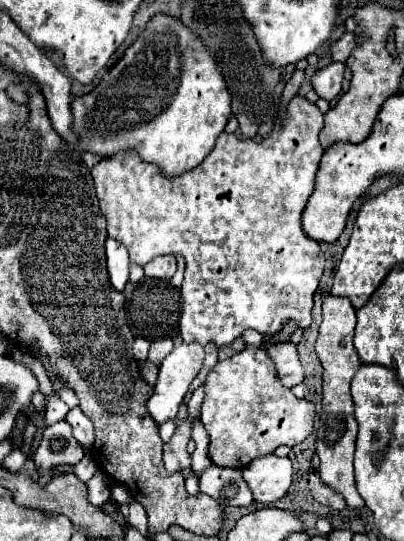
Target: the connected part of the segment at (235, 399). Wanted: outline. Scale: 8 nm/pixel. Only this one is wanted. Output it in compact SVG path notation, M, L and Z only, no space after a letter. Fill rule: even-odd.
M245 347L227 361L219 361L205 381L205 399L201 407L201 423L209 433L209 459L221 467L247 467L253 459L273 453L279 445L297 445L313 431L315 405L297 399L291 389L281 385L273 361L263 347Z

